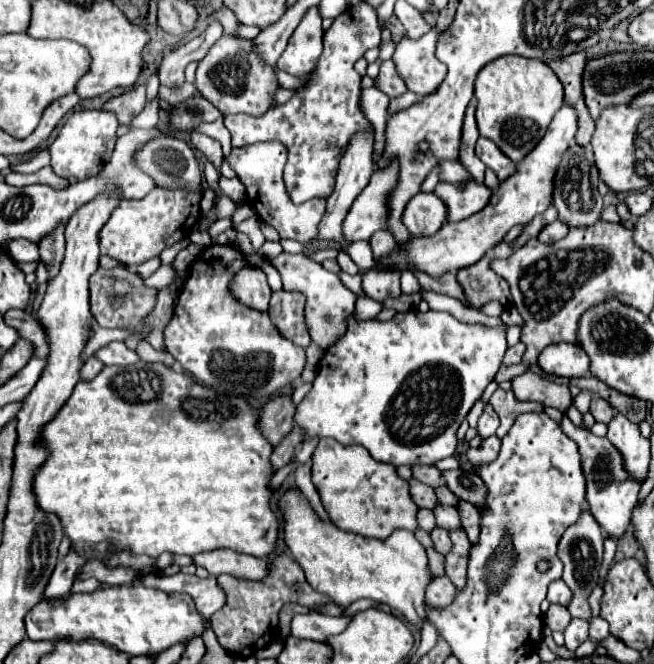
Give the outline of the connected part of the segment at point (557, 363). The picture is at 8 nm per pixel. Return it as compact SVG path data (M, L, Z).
M556 343L552 347L546 347L538 355L538 365L548 375L572 377L572 375L564 375L564 373L582 373L582 375L586 375L588 367L590 367L590 359L574 343Z

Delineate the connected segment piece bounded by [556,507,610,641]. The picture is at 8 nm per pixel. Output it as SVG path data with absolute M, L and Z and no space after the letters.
M584 507L580 519L568 527L568 531L562 535L560 543L558 543L558 559L564 563L564 583L574 589L574 595L572 595L572 601L568 603L568 611L572 617L580 617L580 619L586 619L590 623L590 629L592 629L592 639L596 641L602 641L604 637L610 635L608 631L608 623L602 619L602 617L592 617L590 613L590 605L588 605L588 597L592 593L592 589L596 587L596 579L598 579L598 569L602 565L602 547L604 543L604 537L602 537L602 531L600 531L600 525L596 523L596 519L592 519L592 513Z

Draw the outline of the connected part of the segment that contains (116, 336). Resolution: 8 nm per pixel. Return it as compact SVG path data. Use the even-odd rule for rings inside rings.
M96 327L96 329L94 329L94 335L92 335L92 339L86 343L80 359L86 361L86 359L88 359L94 351L98 351L100 347L104 347L104 345L108 345L108 343L112 343L112 341L126 341L130 335L132 335L132 331L104 331L104 329L98 329L98 327Z

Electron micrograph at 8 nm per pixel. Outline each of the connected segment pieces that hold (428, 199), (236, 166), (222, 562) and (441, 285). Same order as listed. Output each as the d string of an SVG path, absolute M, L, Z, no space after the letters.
M420 191L408 201L402 215L402 223L412 237L426 237L434 235L444 225L444 215L446 207L444 203L440 203L440 197L436 197L434 193Z
M256 143L248 147L238 147L238 149L234 147L226 157L226 161L244 183L248 203L256 209L258 217L264 223L272 225L280 233L280 239L294 239L306 245L318 235L318 225L326 213L328 197L316 197L302 205L292 203L282 179L282 171L286 165L286 147L282 143Z
M216 549L194 555L194 565L206 567L210 575L232 575L238 579L264 579L270 573L266 559L256 559L228 549Z
M416 271L414 275L420 281L420 287L422 289L428 289L428 291L434 291L434 293L442 293L442 295L448 295L448 297L454 297L454 299L462 301L466 307L470 305L468 303L468 297L464 295L464 289L460 287L460 283L458 283L458 279L456 279L454 273L442 273L440 277L432 277L432 275L424 275L422 271Z

